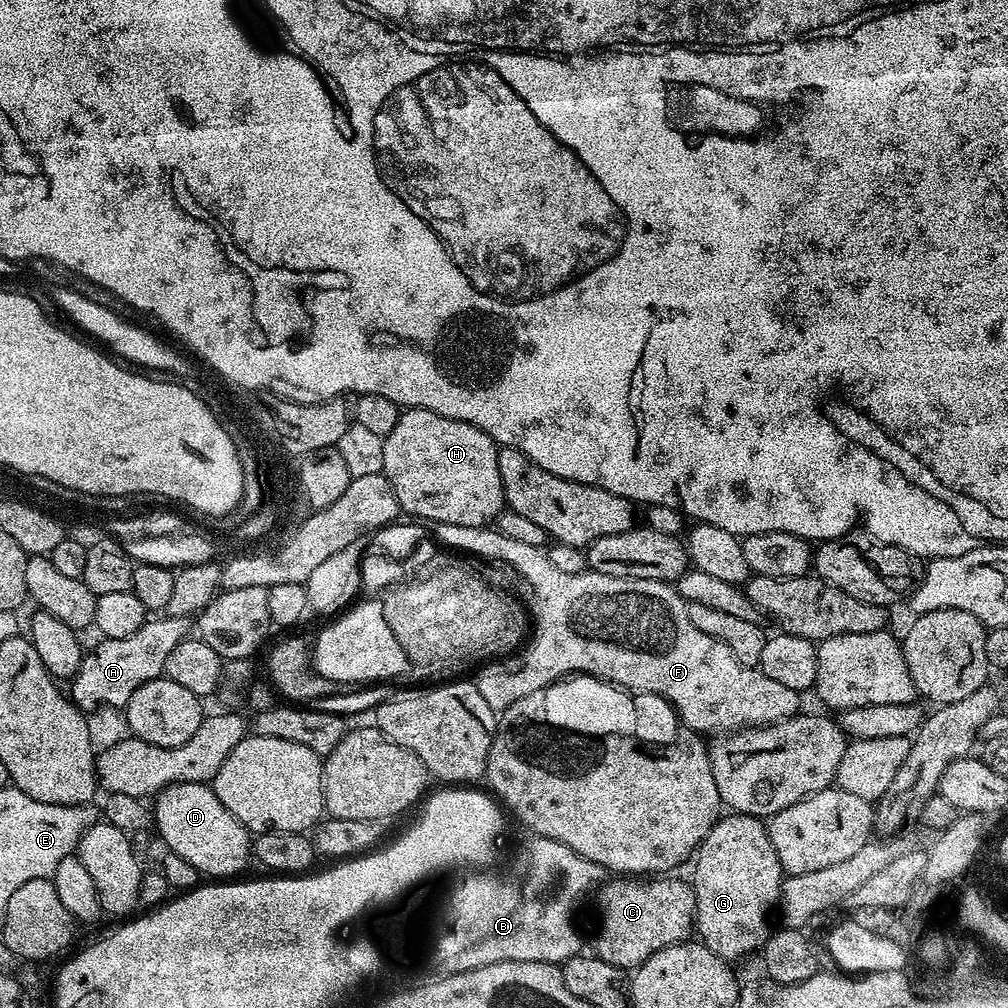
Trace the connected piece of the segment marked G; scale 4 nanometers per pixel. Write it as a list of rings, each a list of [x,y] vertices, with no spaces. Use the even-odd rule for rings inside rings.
[[[724,814],[706,834],[706,838],[694,853],[696,869],[690,875],[690,883],[696,895],[695,931],[711,952],[723,960],[737,962],[751,952],[759,953],[768,941],[768,915],[780,903],[780,888],[784,885],[785,871],[774,854],[774,846],[768,837],[765,821],[759,816]]]

